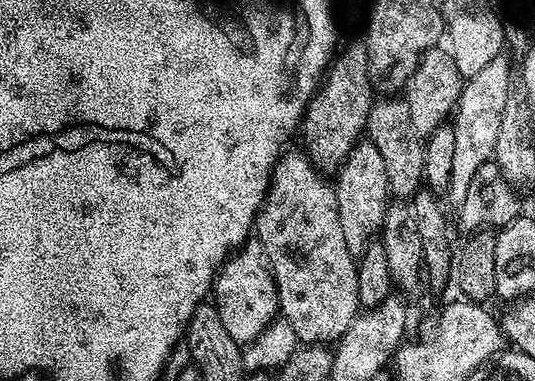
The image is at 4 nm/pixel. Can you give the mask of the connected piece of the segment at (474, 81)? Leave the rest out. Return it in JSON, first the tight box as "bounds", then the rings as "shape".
{"bounds":[447,52,513,204],"shape":[[[505,52],[495,56],[475,76],[466,79],[463,85],[453,116],[452,128],[456,139],[456,149],[453,150],[453,167],[450,174],[450,186],[447,189],[447,195],[454,200],[454,203],[460,204],[464,200],[469,188],[478,179],[479,170],[488,165],[489,159],[495,153],[500,122],[497,120],[493,124],[493,118],[499,118],[495,114],[502,113],[495,112],[495,106],[507,102],[507,92],[513,88],[511,62],[508,57],[510,58],[510,55]]]}

